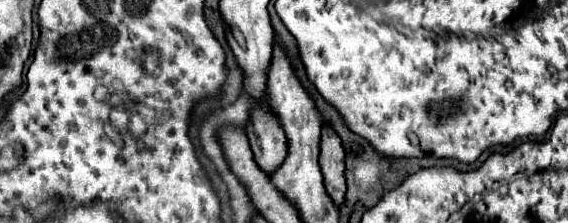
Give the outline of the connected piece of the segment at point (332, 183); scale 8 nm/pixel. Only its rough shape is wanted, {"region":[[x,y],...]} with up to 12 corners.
{"region":[[323,127],[319,165],[325,189],[345,201],[345,153],[333,129]]}

